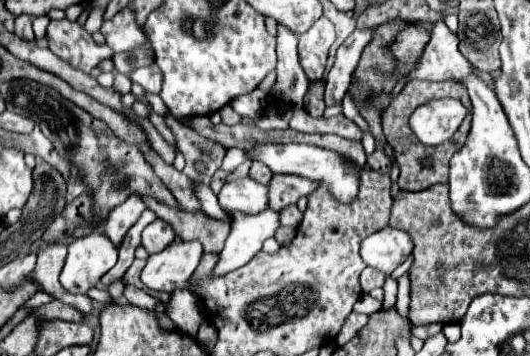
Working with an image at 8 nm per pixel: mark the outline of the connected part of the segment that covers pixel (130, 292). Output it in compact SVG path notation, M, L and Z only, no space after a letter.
M125 286L123 298L125 298L125 302L129 302L129 304L133 304L133 306L149 308L149 310L155 310L157 304L161 304L159 298L153 298L153 296L149 296L147 292L143 292L143 290L135 288L135 286Z

